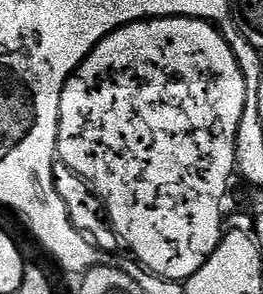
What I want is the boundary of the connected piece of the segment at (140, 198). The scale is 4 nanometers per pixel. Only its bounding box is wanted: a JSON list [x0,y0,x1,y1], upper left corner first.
[56,17,246,275]

